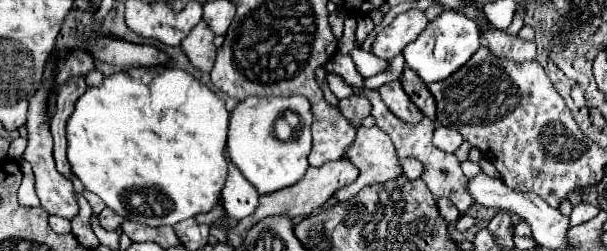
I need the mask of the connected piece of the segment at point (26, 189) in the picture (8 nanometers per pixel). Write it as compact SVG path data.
M20 161L20 169L22 169L22 185L18 189L18 197L24 205L28 207L40 207L40 199L36 199L36 189L34 189L34 175L32 175L32 167L28 161Z

